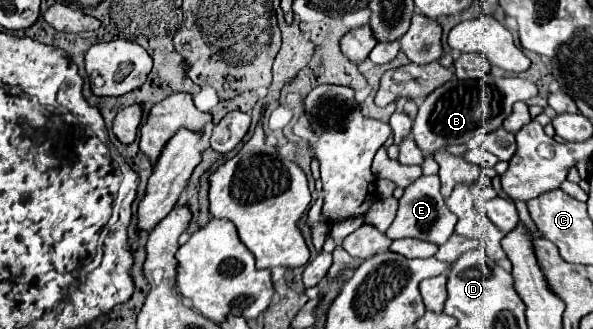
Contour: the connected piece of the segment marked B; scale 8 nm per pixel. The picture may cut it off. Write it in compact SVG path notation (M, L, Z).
M490 74L482 80L452 78L444 86L436 88L430 96L426 96L426 100L420 104L412 126L414 142L424 154L434 154L438 148L446 148L452 144L466 144L476 134L500 128L502 122L510 116L514 102L534 98L536 94L536 84L520 76L498 78Z

